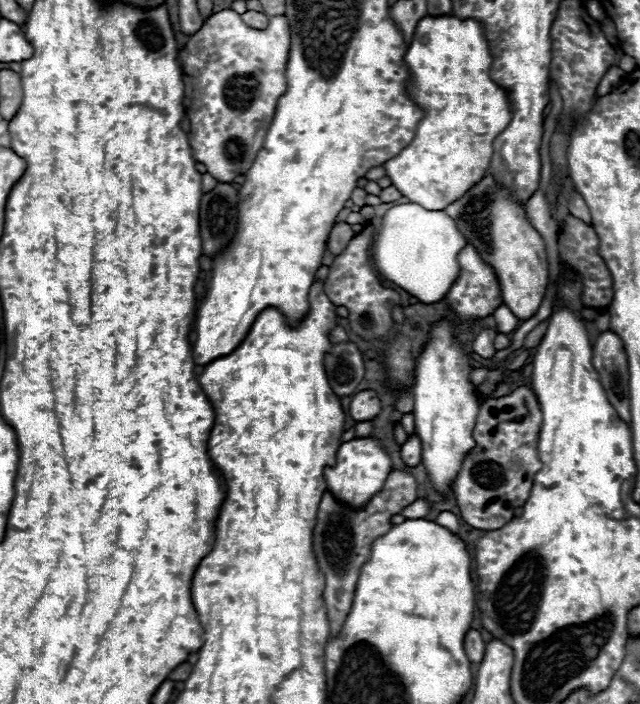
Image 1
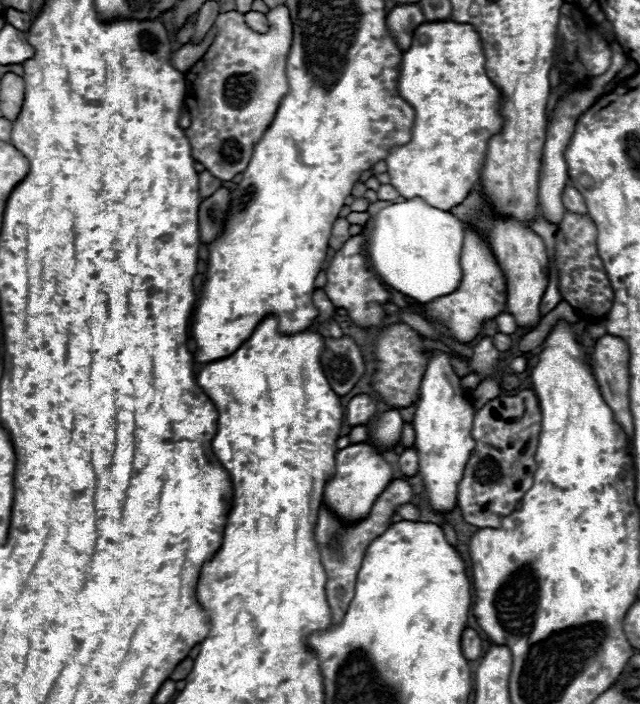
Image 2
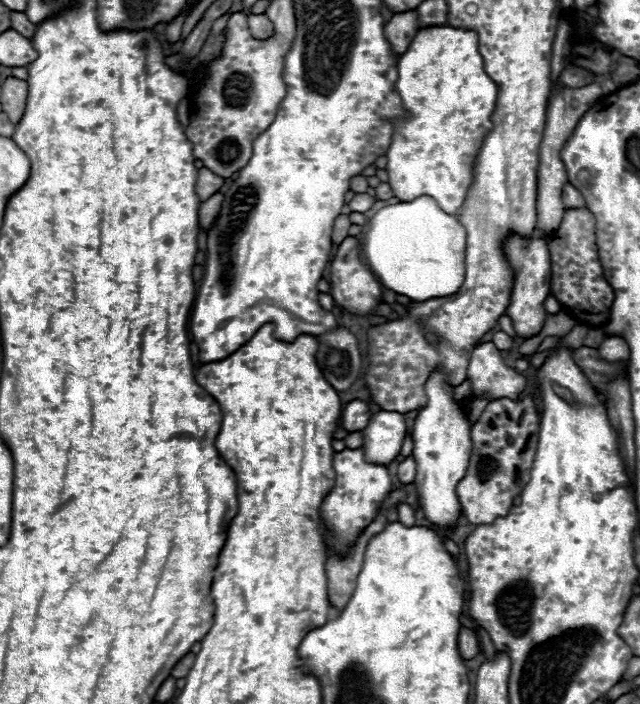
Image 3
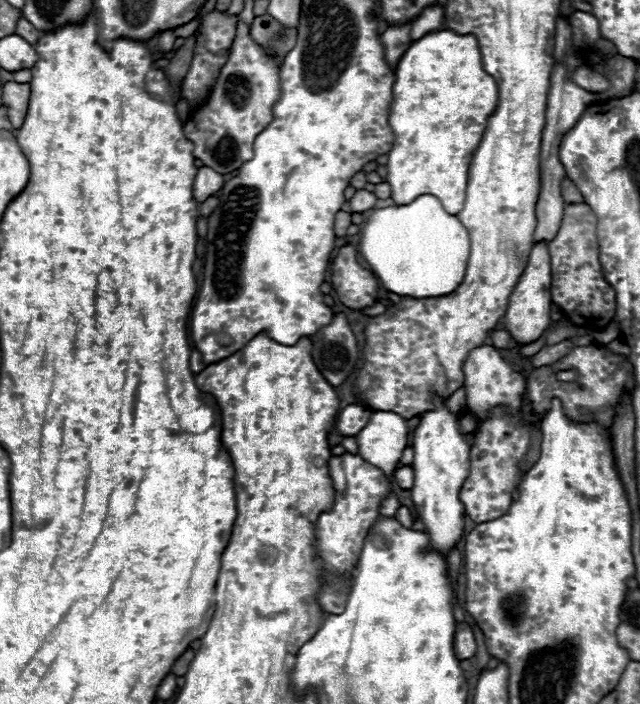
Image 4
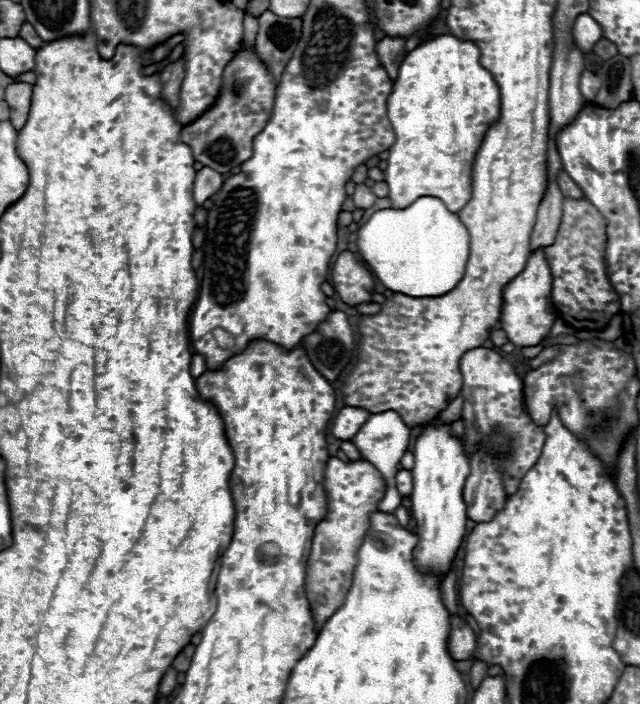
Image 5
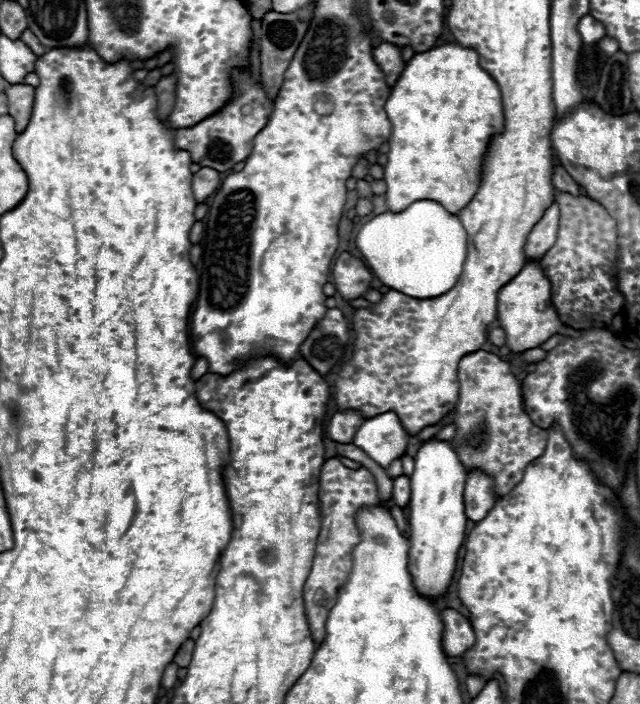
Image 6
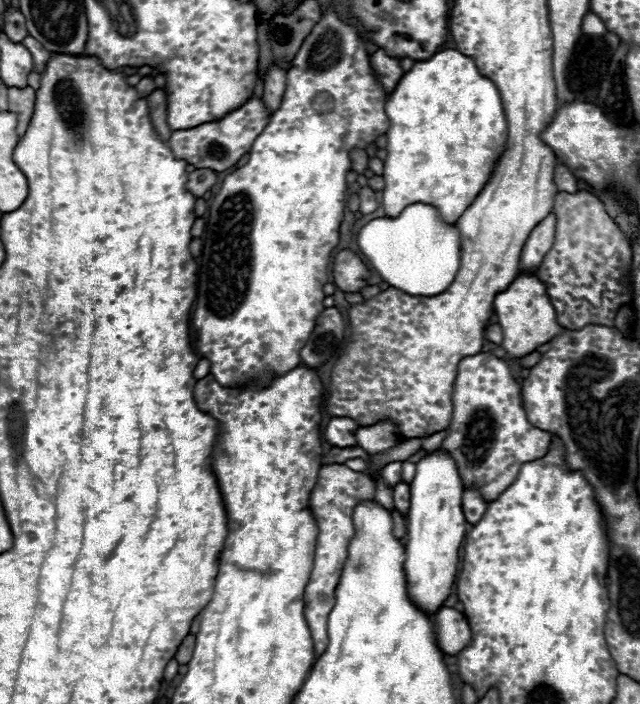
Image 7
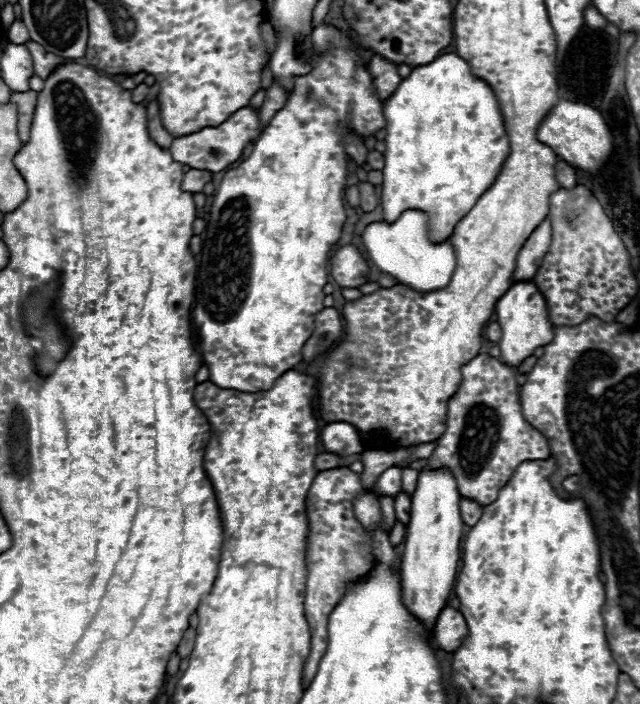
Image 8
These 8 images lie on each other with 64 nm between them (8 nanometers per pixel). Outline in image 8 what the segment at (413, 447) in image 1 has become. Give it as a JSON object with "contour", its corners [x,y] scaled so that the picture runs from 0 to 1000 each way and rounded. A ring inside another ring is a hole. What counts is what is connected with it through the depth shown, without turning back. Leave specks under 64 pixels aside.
{"contour":[[[625,699],[616,710],[616,719],[619,719],[619,736],[631,747],[638,747],[638,741],[641,741],[641,707],[631,699]]]}

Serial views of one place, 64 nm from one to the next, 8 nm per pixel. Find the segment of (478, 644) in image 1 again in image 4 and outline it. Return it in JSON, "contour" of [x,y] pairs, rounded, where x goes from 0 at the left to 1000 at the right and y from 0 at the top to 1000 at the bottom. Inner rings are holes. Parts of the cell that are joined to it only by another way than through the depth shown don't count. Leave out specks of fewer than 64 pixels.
{"contour":[[[722,884],[713,886],[713,898],[709,898],[709,929],[719,938],[738,935],[744,929],[744,909],[741,909],[741,901],[738,901],[738,895],[734,895],[731,886],[722,886]]]}

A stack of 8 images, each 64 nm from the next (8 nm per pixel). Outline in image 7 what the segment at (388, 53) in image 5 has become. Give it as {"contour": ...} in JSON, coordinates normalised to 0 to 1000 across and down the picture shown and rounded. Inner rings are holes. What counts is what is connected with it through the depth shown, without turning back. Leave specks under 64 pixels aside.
{"contour":[[[588,71],[578,82],[578,91],[581,91],[584,102],[591,105],[591,114],[594,114],[597,125],[603,128],[603,134],[609,134],[619,125],[619,119],[625,116],[628,105],[631,105],[628,97],[625,97],[625,88],[619,82],[606,82],[600,77],[600,71]]]}

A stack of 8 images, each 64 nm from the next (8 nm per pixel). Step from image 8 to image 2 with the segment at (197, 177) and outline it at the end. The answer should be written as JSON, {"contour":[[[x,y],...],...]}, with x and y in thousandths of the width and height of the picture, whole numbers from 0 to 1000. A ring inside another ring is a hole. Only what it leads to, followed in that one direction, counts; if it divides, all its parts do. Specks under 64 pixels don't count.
{"contour":[[[325,241],[313,244],[309,273],[313,273],[313,278],[316,278],[316,281],[325,281],[325,278],[331,278],[331,276],[334,276],[334,273],[338,273],[344,264],[347,264],[347,256],[344,256],[344,253],[331,250]]]}

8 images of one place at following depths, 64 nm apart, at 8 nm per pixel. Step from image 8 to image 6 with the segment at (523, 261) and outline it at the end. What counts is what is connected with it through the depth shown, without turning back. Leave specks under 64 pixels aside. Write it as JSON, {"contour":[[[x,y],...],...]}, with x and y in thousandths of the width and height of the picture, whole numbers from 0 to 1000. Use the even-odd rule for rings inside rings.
{"contour":[[[869,287],[850,301],[850,310],[831,324],[831,332],[825,332],[822,344],[822,369],[847,369],[847,364],[866,349],[869,330],[872,330],[872,310],[875,298]]]}

